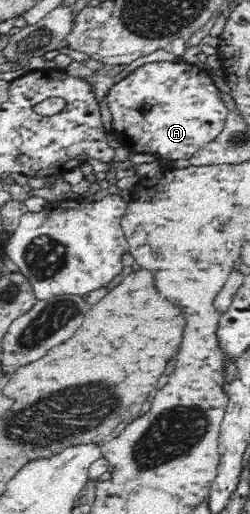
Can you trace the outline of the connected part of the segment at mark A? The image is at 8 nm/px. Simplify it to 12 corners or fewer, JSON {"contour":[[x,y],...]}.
{"contour":[[184,60],[136,68],[107,92],[130,153],[190,159],[229,109]]}

